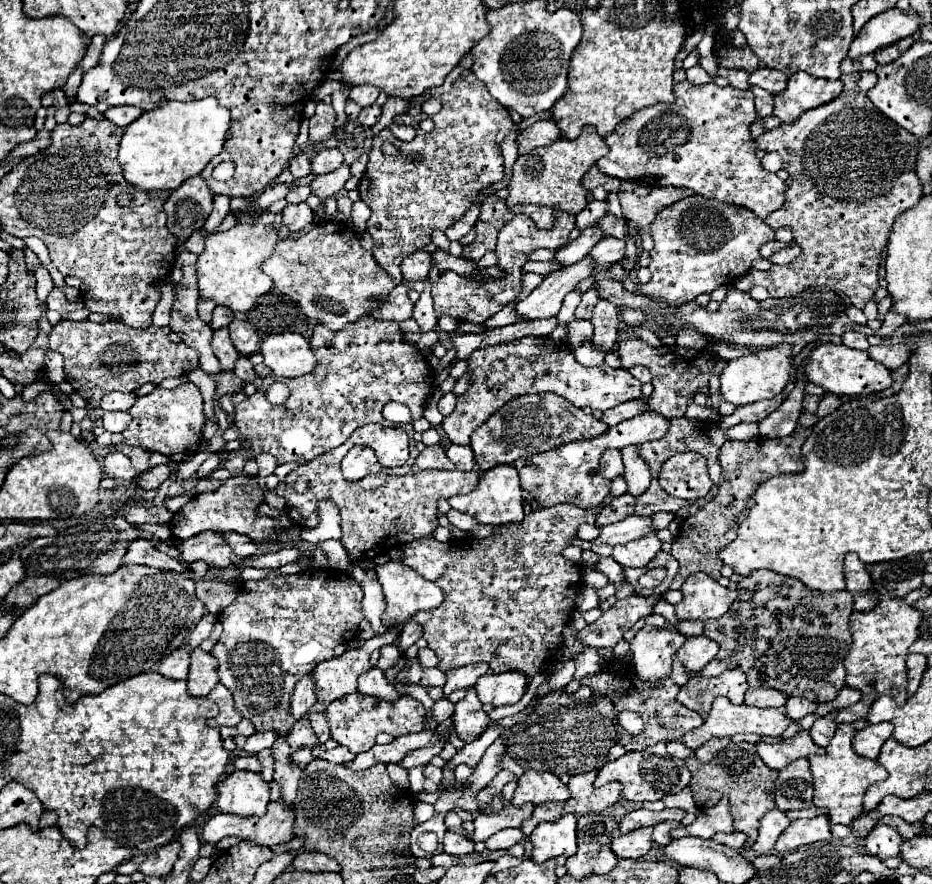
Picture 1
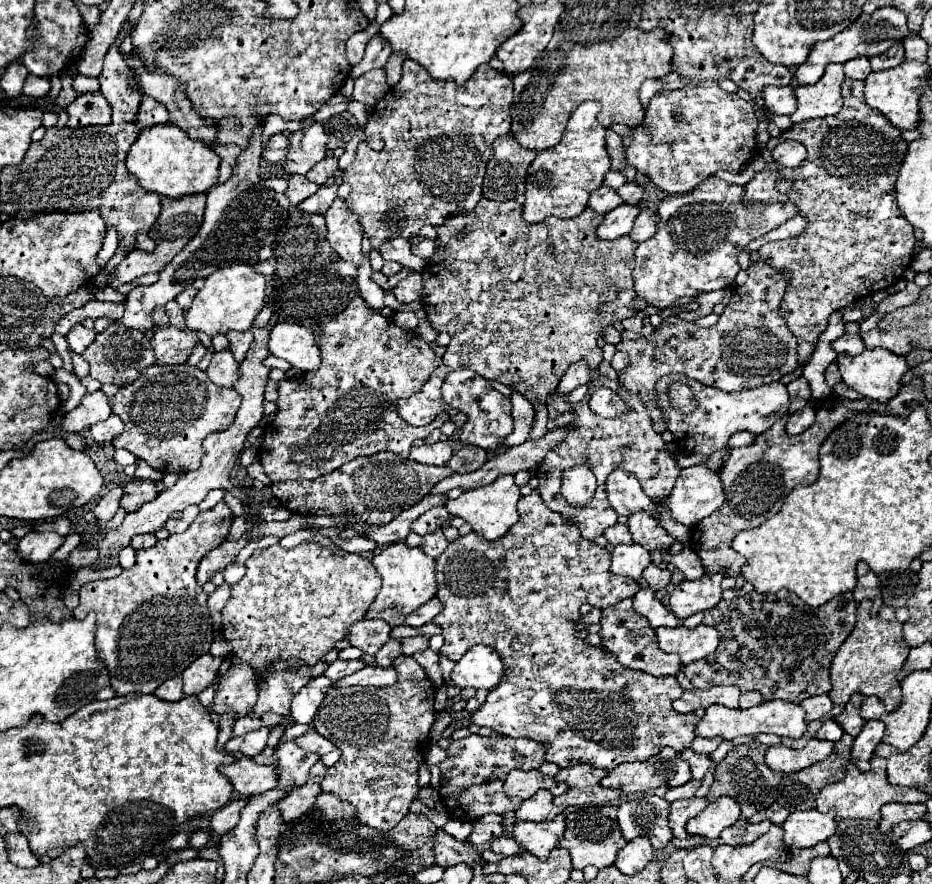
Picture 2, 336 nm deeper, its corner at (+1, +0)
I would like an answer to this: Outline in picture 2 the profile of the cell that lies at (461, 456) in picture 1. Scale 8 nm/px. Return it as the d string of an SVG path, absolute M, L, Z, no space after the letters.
M462 446L448 462L448 466L458 474L468 474L478 470L488 460L484 450L474 450L474 446Z

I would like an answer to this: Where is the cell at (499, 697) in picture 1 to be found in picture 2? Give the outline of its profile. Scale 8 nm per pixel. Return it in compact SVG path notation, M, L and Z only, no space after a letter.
M472 646L452 668L450 680L460 688L484 688L492 690L504 674L498 652L490 646Z

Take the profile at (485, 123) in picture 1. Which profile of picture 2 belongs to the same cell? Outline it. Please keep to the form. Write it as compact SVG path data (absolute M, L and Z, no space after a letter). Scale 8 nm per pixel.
M406 58L404 64L402 64L402 78L400 78L400 82L398 82L396 86L390 88L388 98L394 100L394 104L376 104L374 110L372 110L372 114L370 114L370 118L368 118L366 130L364 130L368 138L370 138L370 136L380 136L380 138L386 142L384 150L376 152L376 150L372 150L366 142L360 142L360 144L358 144L358 150L356 150L354 162L346 168L346 172L344 172L344 176L342 176L342 180L352 186L352 192L350 192L350 196L348 196L348 206L360 216L362 230L364 230L364 234L370 238L372 248L378 248L384 240L392 240L392 238L398 238L398 236L402 236L402 238L408 240L408 238L416 236L424 224L438 226L438 224L444 224L446 218L450 218L450 216L458 216L458 214L462 214L462 212L474 210L474 206L476 206L478 200L482 198L482 180L484 180L484 174L486 174L486 162L490 162L490 158L492 158L492 142L494 142L496 138L504 136L504 134L510 134L512 78L506 76L506 74L502 74L502 72L498 72L498 70L492 70L488 64L482 64L482 66L476 70L476 74L474 74L470 80L466 80L464 84L456 84L454 80L434 80L434 78L430 78L430 74L428 74L418 62Z

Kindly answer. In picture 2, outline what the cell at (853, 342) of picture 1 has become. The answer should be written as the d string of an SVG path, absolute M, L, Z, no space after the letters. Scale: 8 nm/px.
M844 334L832 346L834 346L834 350L838 354L848 354L848 356L858 356L858 354L862 354L866 350L860 334Z

